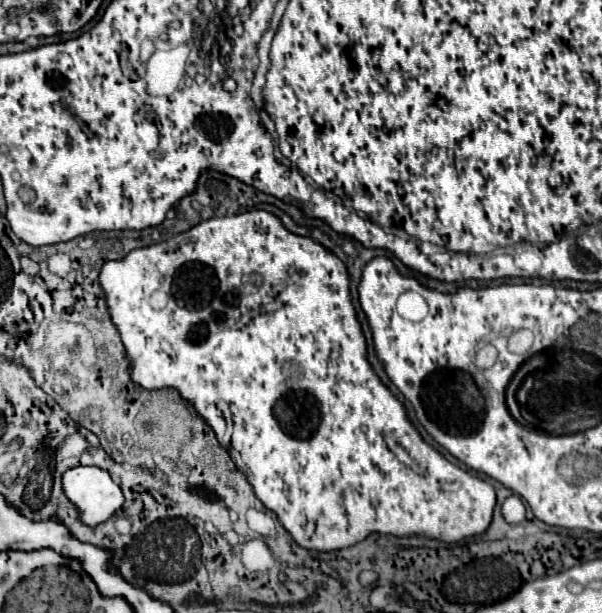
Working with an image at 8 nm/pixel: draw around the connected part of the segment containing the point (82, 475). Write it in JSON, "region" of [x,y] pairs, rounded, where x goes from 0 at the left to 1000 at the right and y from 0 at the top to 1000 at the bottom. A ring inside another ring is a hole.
{"region":[[[128,760],[105,773],[105,799],[131,829],[135,848],[161,858],[204,825],[204,803],[181,770],[161,760]]]}

